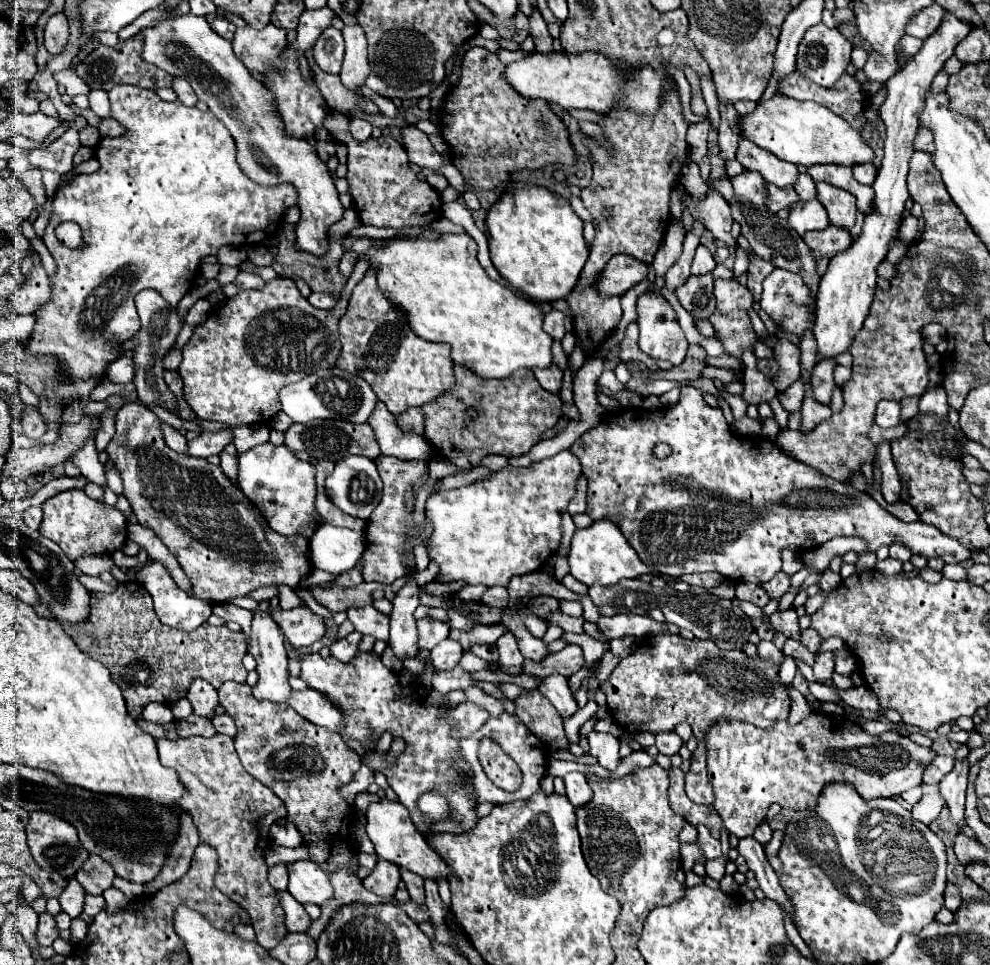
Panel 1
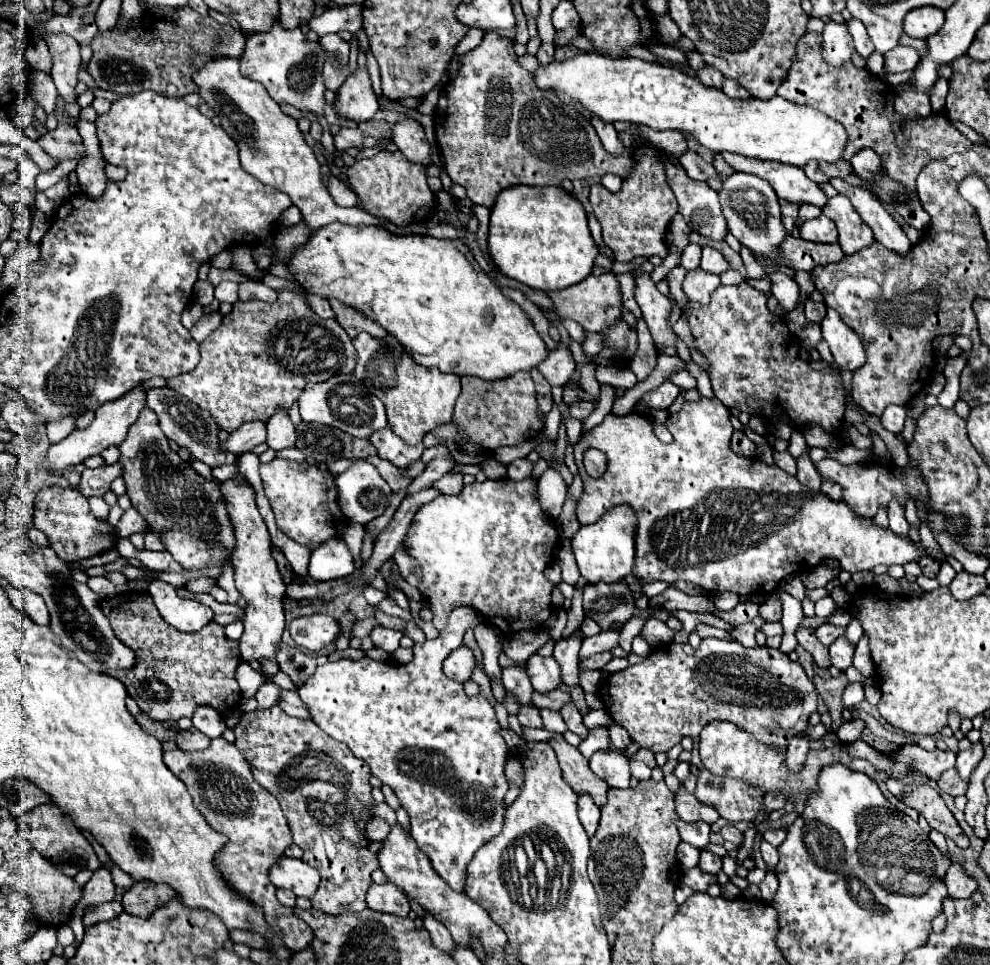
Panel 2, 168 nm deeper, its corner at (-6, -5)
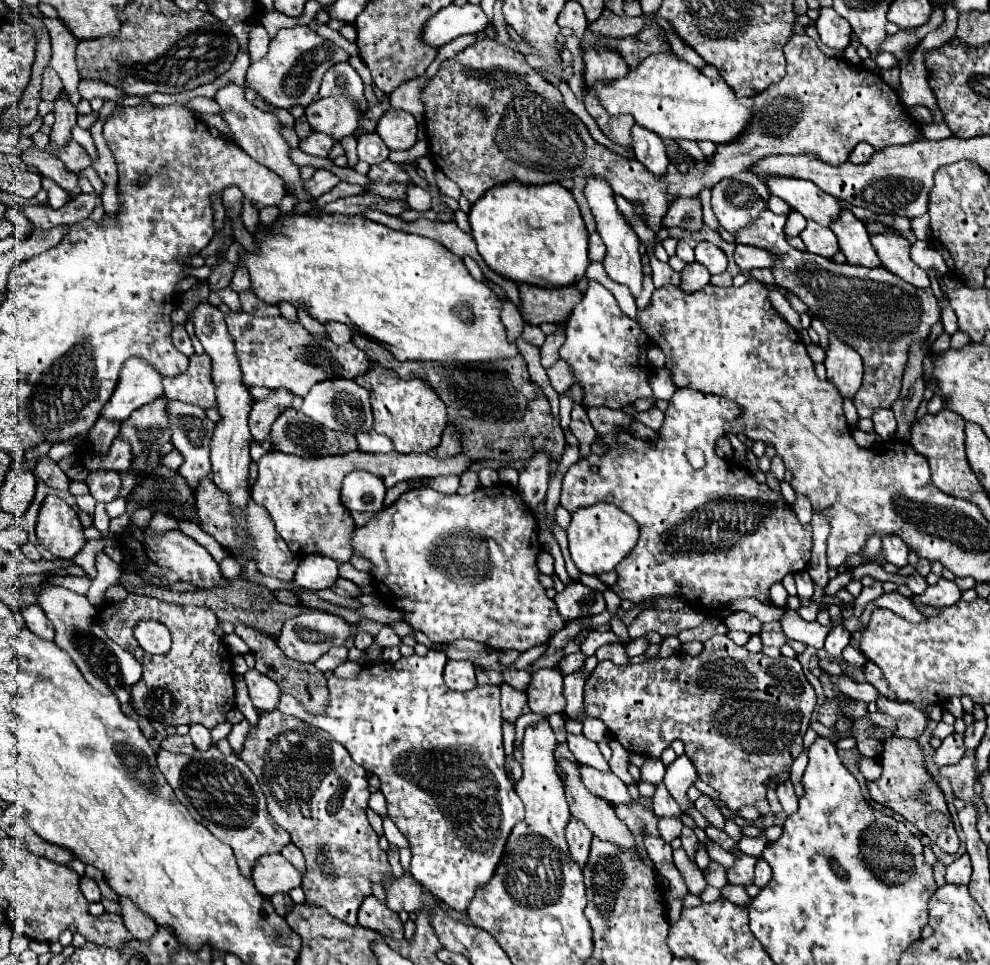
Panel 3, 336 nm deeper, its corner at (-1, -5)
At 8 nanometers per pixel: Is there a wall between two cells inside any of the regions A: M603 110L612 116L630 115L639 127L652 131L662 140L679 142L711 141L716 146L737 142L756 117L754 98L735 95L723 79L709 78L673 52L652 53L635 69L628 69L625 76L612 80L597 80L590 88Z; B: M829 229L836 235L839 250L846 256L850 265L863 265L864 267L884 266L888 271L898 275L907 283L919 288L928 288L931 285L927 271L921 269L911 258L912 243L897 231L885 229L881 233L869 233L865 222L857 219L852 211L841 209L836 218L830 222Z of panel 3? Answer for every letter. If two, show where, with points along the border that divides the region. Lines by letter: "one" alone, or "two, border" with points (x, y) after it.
A: one
B: two, border (869, 233), (871, 245), (882, 265)

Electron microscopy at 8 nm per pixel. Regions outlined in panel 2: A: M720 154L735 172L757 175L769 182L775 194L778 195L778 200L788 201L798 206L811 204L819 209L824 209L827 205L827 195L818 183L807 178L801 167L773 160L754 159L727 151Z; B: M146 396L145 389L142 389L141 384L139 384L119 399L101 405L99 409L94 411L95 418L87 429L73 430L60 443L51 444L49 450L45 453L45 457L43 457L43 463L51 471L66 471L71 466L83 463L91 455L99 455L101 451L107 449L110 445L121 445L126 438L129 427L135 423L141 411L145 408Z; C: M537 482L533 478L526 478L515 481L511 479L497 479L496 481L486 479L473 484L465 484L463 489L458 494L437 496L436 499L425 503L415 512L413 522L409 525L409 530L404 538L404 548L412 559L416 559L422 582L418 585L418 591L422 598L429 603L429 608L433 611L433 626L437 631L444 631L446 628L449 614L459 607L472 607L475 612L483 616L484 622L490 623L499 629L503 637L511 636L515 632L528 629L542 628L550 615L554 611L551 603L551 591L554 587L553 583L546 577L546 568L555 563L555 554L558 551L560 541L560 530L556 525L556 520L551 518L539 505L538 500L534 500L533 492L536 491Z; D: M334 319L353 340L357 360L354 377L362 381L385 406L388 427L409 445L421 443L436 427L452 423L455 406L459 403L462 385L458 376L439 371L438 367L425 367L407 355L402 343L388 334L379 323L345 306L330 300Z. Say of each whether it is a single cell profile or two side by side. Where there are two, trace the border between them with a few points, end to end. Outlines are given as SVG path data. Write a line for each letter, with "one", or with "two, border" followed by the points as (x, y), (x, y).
A: one
B: one
C: one
D: two, border (387, 333), (384, 338), (380, 339), (374, 338), (363, 331), (353, 340)

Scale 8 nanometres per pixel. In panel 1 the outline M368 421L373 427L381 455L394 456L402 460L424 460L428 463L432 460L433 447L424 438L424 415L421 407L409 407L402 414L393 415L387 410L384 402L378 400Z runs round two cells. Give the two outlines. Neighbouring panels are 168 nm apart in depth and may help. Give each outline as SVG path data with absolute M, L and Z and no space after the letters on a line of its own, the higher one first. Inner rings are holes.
M377 401L368 419L381 449L381 455L394 456L402 460L432 460L433 451L424 435L402 432L397 427L396 415L391 414L384 402Z
M409 407L396 415L396 424L402 432L424 435L424 415L421 407Z

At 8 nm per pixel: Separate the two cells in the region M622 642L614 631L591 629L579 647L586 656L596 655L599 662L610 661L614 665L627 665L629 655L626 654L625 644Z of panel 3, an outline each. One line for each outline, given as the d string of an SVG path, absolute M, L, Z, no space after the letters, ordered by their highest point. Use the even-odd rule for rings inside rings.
M591 629L579 647L582 652L585 652L586 656L590 656L595 655L596 650L602 646L608 644L623 644L622 642L622 639L614 631L602 632L597 631L597 629Z
M608 644L596 650L596 659L599 662L610 661L614 665L627 665L629 655L626 654L625 644Z

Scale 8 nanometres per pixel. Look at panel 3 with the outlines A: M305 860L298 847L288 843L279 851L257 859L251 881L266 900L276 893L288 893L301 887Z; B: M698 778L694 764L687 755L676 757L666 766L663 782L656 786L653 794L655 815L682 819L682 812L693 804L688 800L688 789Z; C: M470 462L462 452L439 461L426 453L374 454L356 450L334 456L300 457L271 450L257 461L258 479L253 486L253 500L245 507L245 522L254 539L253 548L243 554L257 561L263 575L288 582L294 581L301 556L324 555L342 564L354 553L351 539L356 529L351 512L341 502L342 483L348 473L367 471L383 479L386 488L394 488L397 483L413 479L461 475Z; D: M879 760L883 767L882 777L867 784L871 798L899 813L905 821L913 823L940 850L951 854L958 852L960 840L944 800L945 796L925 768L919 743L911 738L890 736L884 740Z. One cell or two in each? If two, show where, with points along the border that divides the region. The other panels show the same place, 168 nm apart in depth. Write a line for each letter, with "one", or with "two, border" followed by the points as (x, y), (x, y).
A: two, border (279, 853), (291, 864), (302, 874)
B: two, border (663, 782), (665, 789), (684, 810)
C: two, border (253, 500), (267, 510), (277, 534), (299, 557)
D: one

